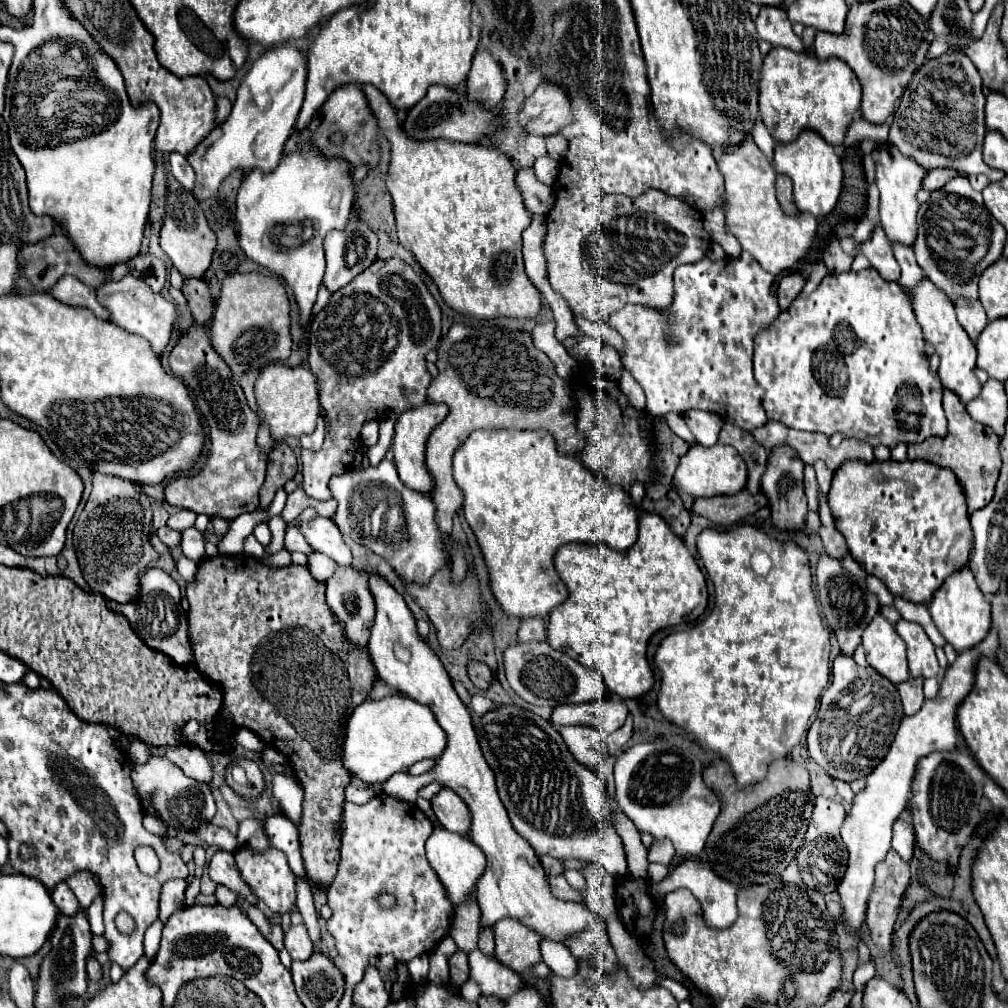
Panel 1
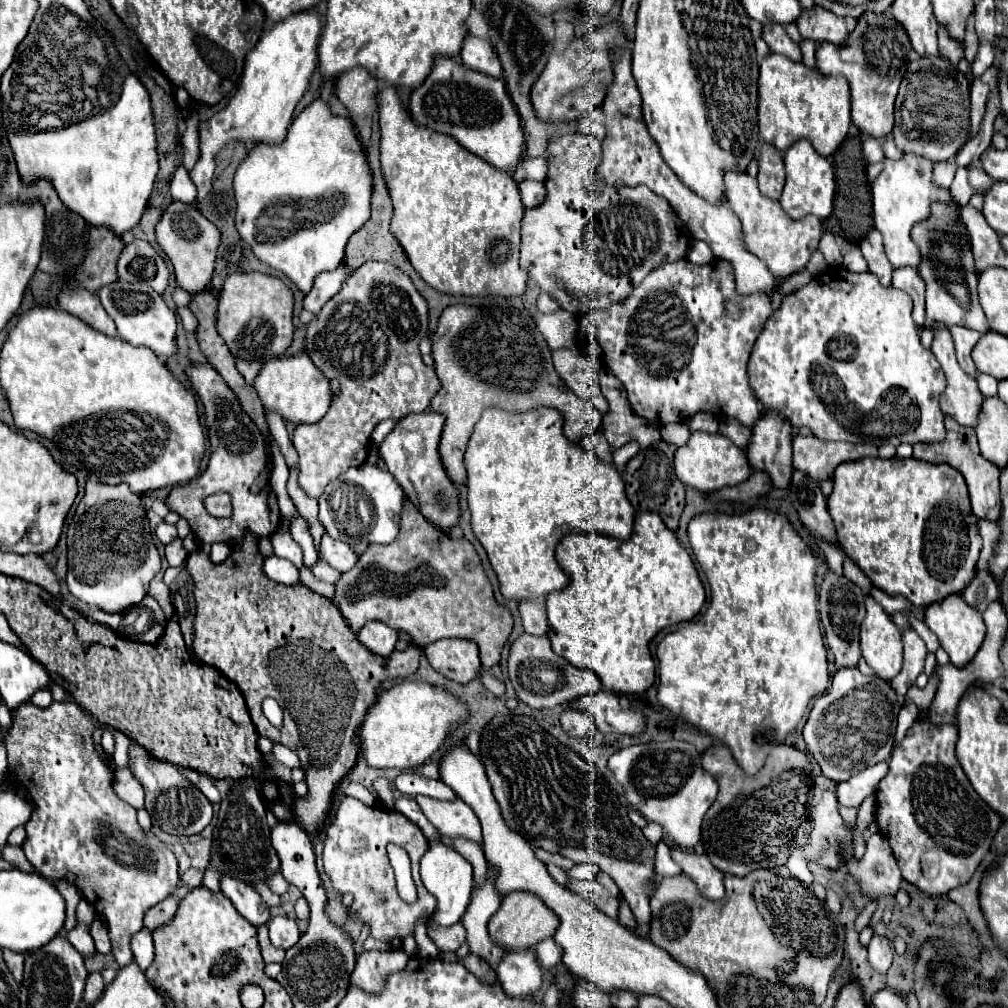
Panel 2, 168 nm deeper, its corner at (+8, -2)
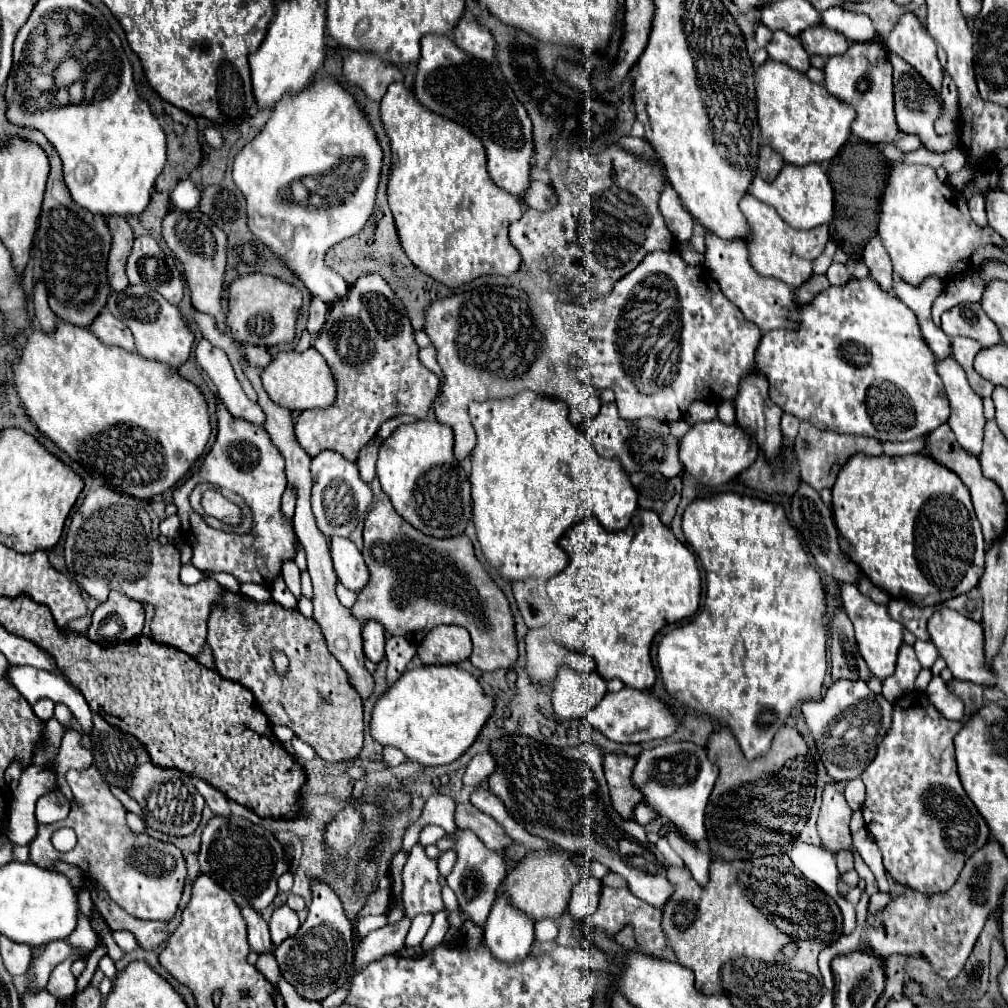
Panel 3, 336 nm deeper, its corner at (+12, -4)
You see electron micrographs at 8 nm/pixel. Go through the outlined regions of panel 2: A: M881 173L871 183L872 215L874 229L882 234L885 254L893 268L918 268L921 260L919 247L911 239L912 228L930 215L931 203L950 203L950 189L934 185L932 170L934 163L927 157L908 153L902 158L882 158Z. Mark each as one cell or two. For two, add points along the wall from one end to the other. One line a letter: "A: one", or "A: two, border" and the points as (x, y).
A: one

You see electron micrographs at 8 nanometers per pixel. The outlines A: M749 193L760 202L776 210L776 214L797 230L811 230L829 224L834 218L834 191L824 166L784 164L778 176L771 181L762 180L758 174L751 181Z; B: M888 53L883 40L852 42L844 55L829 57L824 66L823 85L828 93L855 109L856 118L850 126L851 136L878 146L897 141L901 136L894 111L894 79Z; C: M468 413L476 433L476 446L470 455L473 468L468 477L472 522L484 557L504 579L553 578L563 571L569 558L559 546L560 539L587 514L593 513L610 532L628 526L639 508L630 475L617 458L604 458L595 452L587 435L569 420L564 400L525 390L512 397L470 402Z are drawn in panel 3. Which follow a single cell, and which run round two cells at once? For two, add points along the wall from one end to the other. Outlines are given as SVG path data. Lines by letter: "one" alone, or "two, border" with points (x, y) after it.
A: one
B: one
C: one

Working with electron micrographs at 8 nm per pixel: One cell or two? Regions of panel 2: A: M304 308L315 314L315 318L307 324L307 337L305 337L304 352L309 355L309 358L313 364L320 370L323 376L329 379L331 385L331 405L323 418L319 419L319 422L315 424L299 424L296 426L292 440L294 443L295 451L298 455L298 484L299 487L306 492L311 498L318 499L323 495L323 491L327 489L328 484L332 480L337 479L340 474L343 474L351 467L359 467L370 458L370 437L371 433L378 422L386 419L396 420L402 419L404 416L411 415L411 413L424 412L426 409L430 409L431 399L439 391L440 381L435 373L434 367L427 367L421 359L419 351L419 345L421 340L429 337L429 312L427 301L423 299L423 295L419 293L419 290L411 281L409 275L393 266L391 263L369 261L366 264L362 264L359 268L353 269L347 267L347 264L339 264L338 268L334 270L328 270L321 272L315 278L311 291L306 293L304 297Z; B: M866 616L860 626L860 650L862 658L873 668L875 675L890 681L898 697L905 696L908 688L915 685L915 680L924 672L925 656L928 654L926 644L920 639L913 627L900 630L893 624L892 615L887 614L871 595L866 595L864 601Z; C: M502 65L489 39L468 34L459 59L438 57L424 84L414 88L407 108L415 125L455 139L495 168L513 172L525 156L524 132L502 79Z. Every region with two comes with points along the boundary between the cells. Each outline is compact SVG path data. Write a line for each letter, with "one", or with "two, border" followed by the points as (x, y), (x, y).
A: two, border (354, 271), (336, 293), (316, 315)
B: two, border (900, 630), (901, 668), (892, 678), (892, 681)
C: two, border (459, 59), (466, 67), (486, 75), (501, 78)

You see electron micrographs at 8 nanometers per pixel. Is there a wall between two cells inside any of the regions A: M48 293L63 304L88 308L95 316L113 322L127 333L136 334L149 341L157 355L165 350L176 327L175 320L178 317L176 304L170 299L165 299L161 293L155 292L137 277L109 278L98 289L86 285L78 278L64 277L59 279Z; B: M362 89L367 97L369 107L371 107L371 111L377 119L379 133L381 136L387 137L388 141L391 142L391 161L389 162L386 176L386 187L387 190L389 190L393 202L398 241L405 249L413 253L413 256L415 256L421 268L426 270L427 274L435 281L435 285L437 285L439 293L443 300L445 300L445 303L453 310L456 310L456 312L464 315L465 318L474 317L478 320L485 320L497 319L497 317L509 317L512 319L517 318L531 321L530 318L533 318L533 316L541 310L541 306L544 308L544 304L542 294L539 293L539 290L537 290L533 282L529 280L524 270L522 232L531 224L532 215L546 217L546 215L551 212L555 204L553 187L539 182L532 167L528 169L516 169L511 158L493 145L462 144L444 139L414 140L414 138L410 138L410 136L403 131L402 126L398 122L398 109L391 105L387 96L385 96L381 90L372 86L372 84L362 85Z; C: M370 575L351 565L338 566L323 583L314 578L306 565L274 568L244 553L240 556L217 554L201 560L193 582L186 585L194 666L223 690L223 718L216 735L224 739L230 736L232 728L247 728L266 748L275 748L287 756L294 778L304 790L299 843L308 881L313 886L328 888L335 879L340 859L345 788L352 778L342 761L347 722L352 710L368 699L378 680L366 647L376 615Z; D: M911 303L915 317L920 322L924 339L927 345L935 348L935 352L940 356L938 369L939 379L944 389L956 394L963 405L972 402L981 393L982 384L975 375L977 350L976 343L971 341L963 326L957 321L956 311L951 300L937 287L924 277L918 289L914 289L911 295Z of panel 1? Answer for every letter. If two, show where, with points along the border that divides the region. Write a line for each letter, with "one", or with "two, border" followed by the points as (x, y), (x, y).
A: two, border (97, 289), (97, 299), (106, 308), (110, 320)
B: two, border (518, 169), (515, 175), (516, 186), (520, 192), (524, 207), (531, 215)
C: two, border (326, 583), (326, 603), (343, 625), (345, 637), (351, 643), (365, 647)
D: one

